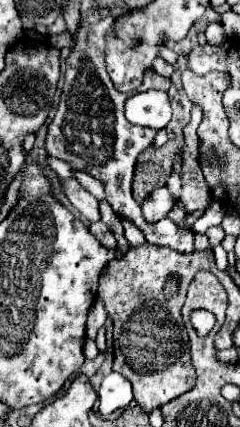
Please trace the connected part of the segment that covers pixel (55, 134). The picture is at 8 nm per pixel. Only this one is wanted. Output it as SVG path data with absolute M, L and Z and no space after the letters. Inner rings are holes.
M111 16L97 24L87 24L83 20L77 24L71 54L67 56L65 84L63 84L59 108L47 128L45 150L49 156L65 160L71 168L83 170L95 176L97 180L101 180L105 186L105 196L113 211L127 216L126 218L145 234L147 244L165 246L181 254L191 254L195 252L193 232L185 232L181 226L173 224L169 218L157 224L147 224L141 214L141 206L131 196L135 160L149 144L153 144L157 132L145 126L135 126L127 122L127 118L123 116L123 104L129 98L129 94L121 94L113 88L111 78L107 76L105 64L103 64L105 32L111 26L113 26Z

